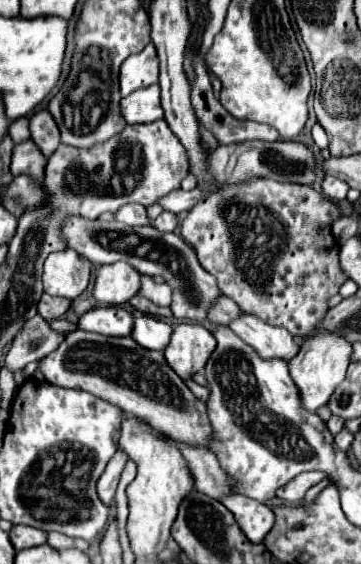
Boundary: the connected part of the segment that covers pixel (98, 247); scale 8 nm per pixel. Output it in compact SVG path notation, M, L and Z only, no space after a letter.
M67 216L61 224L61 238L67 248L77 250L81 256L91 260L95 266L113 264L113 262L129 262L141 274L161 276L173 290L171 310L177 320L207 320L207 312L221 296L217 286L217 278L209 274L197 260L191 244L181 240L179 234L159 232L153 226L125 226L121 222L103 222L103 220L87 220L81 216Z

